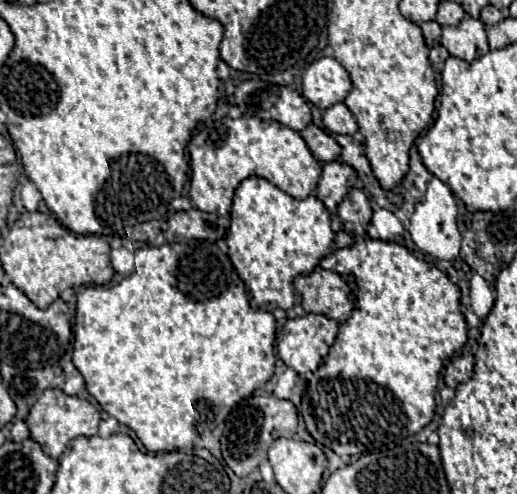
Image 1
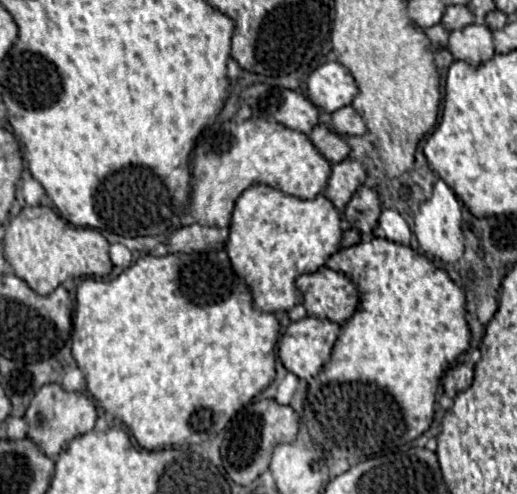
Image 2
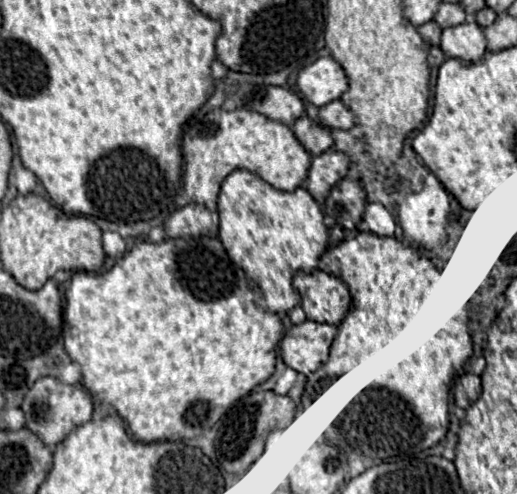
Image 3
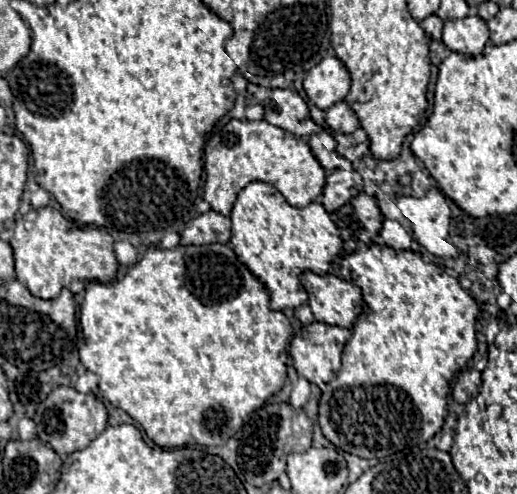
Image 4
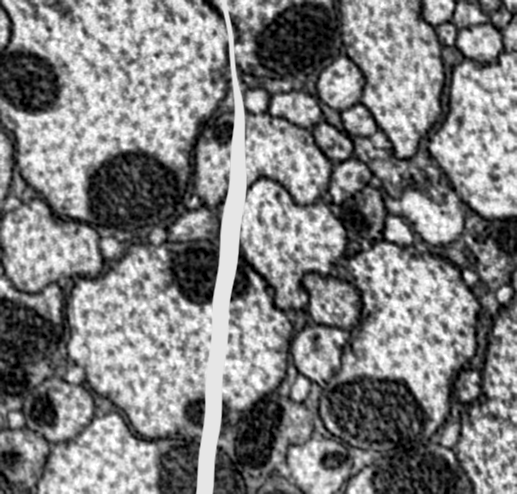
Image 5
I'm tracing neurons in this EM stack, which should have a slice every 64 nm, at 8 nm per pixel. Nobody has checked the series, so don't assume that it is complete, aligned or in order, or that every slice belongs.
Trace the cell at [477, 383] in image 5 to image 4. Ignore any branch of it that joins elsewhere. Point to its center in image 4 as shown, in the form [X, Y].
[468, 384]

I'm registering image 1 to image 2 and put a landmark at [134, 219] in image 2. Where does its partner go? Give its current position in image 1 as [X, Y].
[134, 205]

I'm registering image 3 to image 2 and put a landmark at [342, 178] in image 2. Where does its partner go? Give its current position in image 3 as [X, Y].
[321, 171]

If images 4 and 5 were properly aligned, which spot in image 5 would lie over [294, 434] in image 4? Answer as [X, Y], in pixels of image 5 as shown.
[292, 427]

